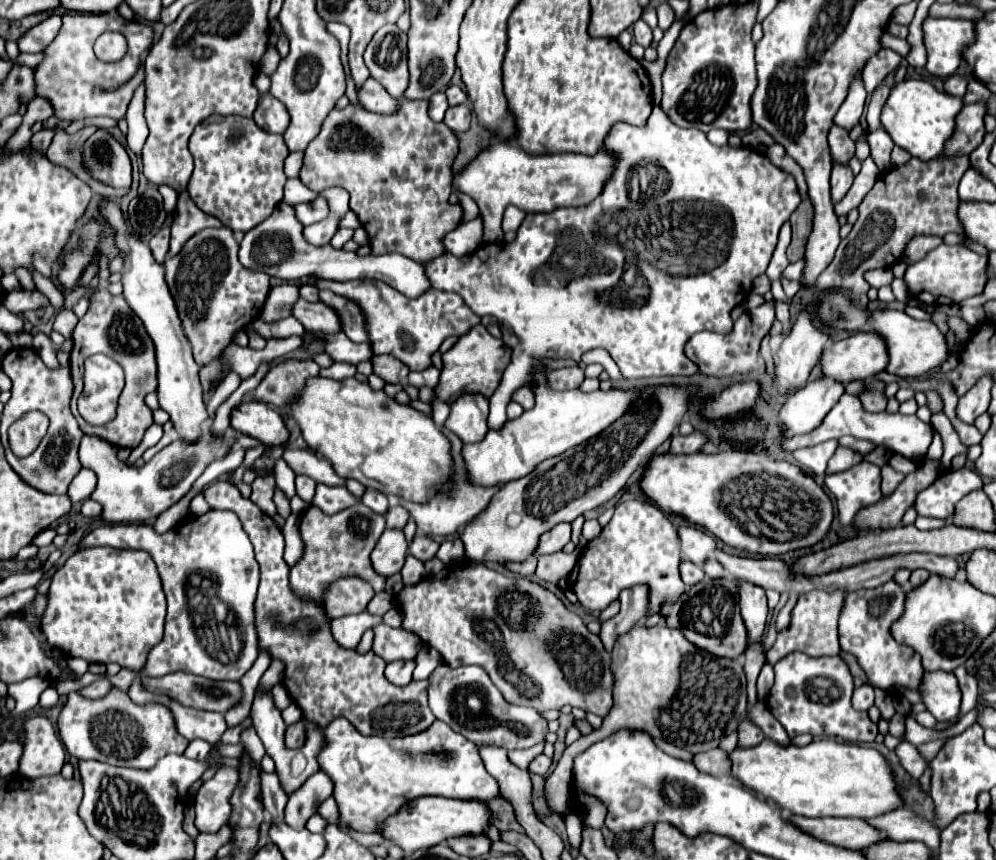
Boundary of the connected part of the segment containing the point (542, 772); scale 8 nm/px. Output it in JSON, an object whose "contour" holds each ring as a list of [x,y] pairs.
{"contour":[[[539,754],[531,764],[529,764],[529,772],[533,772],[533,774],[539,774],[539,776],[547,776],[547,772],[549,772],[549,766],[551,766],[551,762],[549,762],[549,758],[545,756],[545,754]]]}

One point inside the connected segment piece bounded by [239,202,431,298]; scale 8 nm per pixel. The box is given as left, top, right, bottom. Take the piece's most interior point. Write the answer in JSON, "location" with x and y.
{"location":[277,247]}

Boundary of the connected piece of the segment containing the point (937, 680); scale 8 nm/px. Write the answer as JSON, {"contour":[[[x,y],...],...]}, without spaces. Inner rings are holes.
{"contour":[[[925,672],[923,702],[937,722],[953,722],[961,712],[961,690],[953,672]]]}

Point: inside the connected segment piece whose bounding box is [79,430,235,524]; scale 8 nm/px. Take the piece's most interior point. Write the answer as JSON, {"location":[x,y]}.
{"location":[127,494]}

